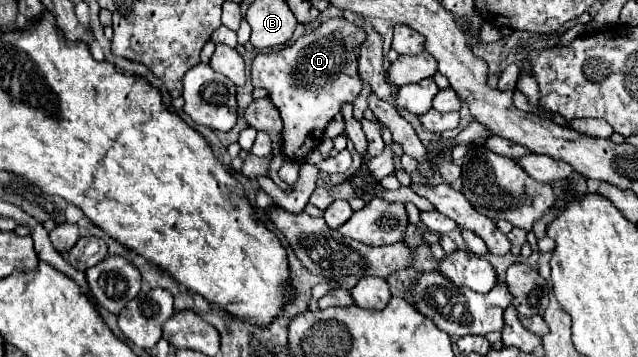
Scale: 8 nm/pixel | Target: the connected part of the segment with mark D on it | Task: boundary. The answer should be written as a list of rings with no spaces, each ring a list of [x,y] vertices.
[[[338,17],[338,19],[330,19],[330,21],[322,23],[316,31],[304,33],[294,45],[274,51],[274,53],[260,53],[254,59],[252,85],[268,89],[272,103],[276,105],[276,109],[282,115],[282,121],[284,121],[282,151],[288,159],[302,161],[308,151],[318,147],[326,125],[334,119],[334,115],[340,113],[342,103],[346,103],[346,101],[352,103],[358,97],[358,93],[362,89],[360,75],[358,75],[358,53],[360,53],[360,45],[364,39],[366,39],[366,35],[362,29],[358,29],[352,21]]]

